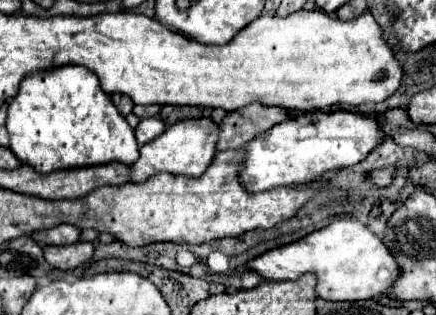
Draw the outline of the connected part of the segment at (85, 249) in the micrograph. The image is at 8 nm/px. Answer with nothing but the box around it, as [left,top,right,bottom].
[45,243,95,271]

